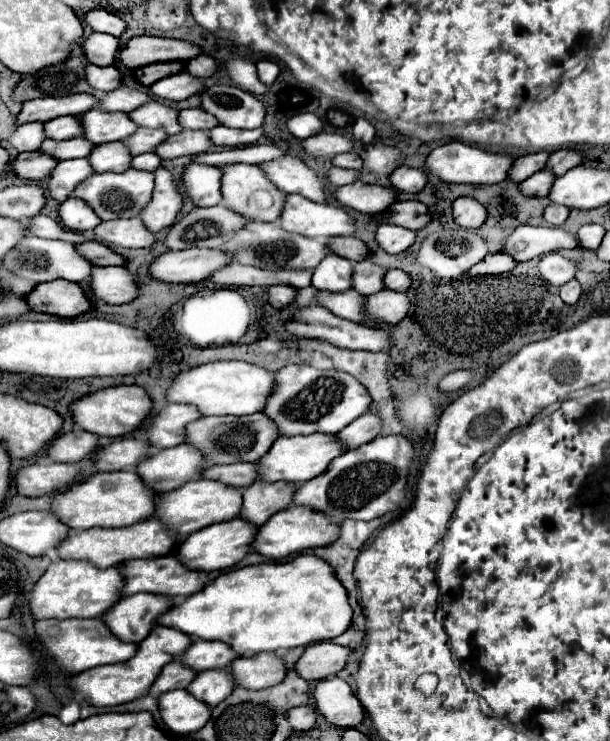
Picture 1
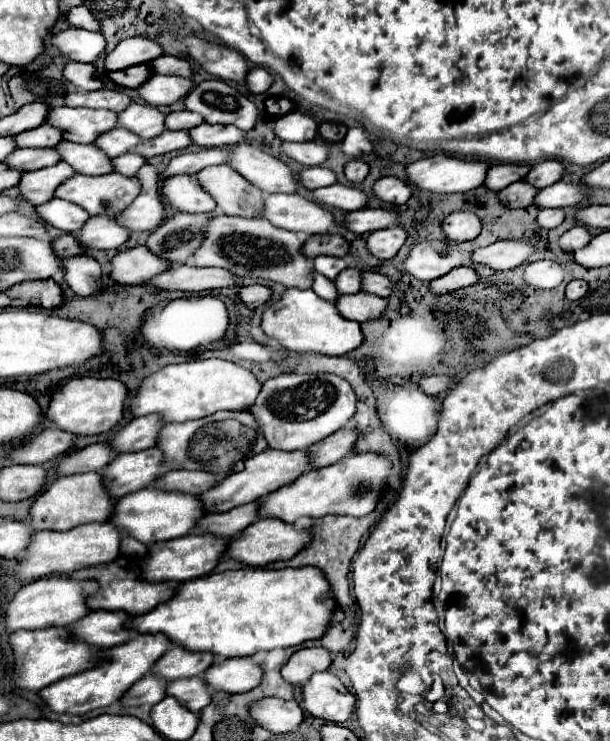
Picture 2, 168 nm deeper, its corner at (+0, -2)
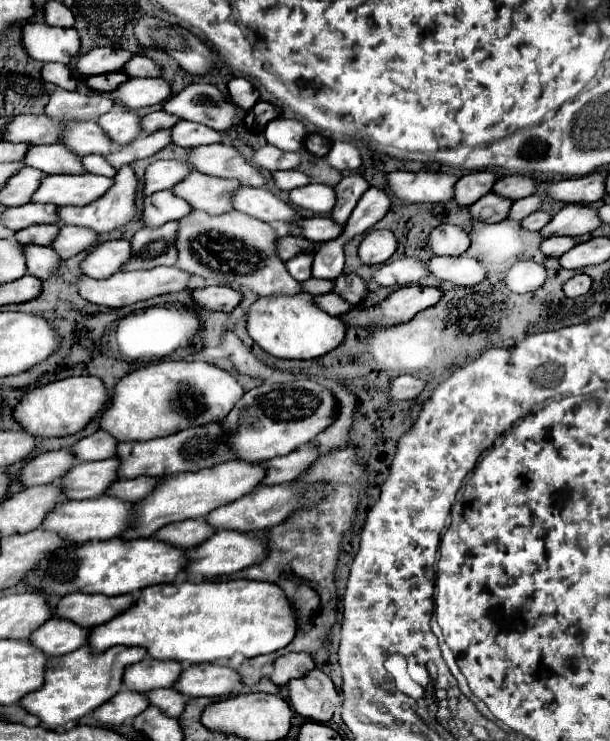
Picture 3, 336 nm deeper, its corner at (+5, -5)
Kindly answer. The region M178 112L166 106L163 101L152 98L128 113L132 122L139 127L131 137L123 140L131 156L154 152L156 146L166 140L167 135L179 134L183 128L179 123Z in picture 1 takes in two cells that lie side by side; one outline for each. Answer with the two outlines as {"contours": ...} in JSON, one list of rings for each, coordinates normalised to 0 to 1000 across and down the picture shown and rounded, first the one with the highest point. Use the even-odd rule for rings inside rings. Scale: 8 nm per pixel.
{"contours":[[[[249,132],[234,143],[216,148],[210,157],[226,171],[262,174],[272,182],[284,184],[300,174],[293,166],[292,151],[290,147],[272,143],[267,136]]],[[[228,171],[215,185],[205,186],[202,194],[210,198],[215,211],[252,205],[262,192],[272,189],[274,182],[262,174]]]]}

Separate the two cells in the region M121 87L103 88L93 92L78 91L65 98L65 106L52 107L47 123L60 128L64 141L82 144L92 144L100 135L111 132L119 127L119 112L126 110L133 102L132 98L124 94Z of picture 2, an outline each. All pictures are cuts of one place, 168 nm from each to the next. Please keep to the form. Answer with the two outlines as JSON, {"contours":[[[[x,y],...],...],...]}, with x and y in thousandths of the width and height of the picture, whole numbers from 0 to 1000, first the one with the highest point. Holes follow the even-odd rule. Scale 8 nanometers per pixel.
{"contours":[[[[198,117],[169,119],[152,124],[128,123],[107,132],[107,142],[113,144],[136,144],[151,147],[184,148],[195,152],[210,146],[216,132],[203,127]]],[[[85,144],[77,166],[98,173],[105,190],[151,194],[164,182],[195,171],[195,152],[136,144]]]]}

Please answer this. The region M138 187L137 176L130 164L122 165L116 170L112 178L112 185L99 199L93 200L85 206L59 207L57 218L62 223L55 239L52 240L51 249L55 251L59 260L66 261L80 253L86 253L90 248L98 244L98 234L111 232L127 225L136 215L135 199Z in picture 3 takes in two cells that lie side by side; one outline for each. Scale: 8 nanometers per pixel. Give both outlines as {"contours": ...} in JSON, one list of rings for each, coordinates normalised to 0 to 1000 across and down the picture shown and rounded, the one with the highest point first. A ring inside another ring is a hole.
{"contours":[[[[213,221],[200,223],[195,229],[190,229],[190,235],[184,240],[184,250],[170,263],[162,265],[162,269],[156,269],[139,278],[97,279],[93,294],[97,294],[97,300],[102,301],[102,305],[118,304],[141,306],[141,309],[157,312],[159,316],[187,312],[187,309],[195,309],[195,306],[208,304],[211,298],[220,296],[223,290],[221,265],[226,258],[225,252],[225,238],[221,238]]],[[[118,304],[98,305],[90,323],[85,324],[84,336],[90,339],[97,351],[108,352],[131,341],[141,341],[161,329],[161,316],[141,306]]]]}

